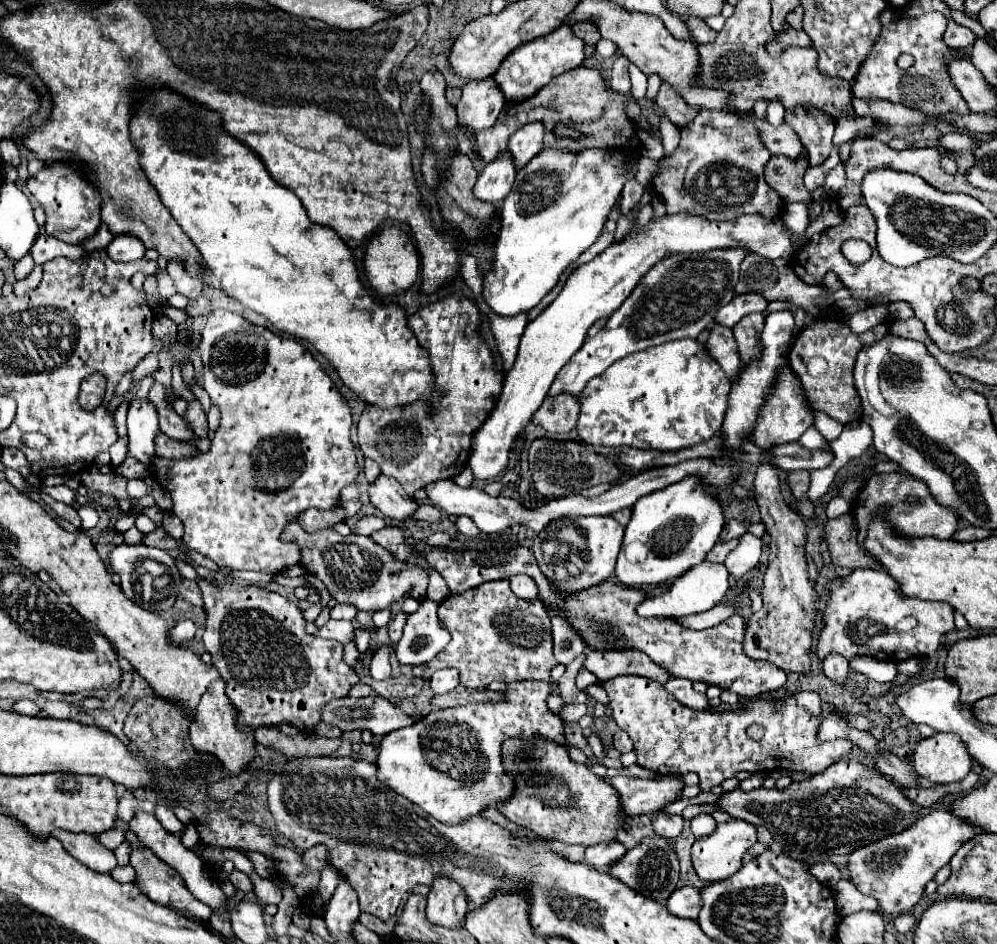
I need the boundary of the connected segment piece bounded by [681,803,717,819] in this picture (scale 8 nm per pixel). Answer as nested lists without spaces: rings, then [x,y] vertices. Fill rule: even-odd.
[[[691,803],[691,805],[681,813],[681,817],[683,817],[683,819],[693,819],[693,817],[699,815],[699,813],[713,813],[713,811],[717,811],[715,805],[699,805],[699,803]]]

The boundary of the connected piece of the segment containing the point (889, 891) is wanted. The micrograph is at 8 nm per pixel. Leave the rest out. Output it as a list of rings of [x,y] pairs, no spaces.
[[[937,809],[919,817],[911,827],[901,833],[883,837],[865,847],[855,849],[847,859],[849,881],[863,893],[871,895],[879,901],[879,913],[883,915],[901,915],[911,911],[921,899],[925,885],[933,879],[933,875],[949,863],[949,859],[957,853],[957,849],[977,835],[969,825],[963,825],[957,817],[951,817],[945,809]]]

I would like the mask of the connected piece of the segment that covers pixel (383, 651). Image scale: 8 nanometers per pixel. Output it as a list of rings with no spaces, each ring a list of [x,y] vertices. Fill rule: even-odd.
[[[381,647],[371,663],[369,663],[369,671],[371,671],[371,677],[373,679],[387,679],[391,675],[391,665],[389,665],[389,647]]]

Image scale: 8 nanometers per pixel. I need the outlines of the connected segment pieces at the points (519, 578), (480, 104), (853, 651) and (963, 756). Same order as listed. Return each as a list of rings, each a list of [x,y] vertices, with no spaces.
[[[513,575],[511,579],[511,589],[517,597],[521,599],[535,599],[539,595],[539,589],[537,589],[537,583],[527,577],[527,575]]]
[[[491,77],[487,81],[479,81],[479,85],[465,85],[457,105],[457,123],[469,133],[479,133],[497,121],[503,105],[503,95],[495,89],[495,81],[491,81]]]
[[[855,569],[847,577],[827,583],[823,629],[815,653],[821,661],[831,653],[839,653],[845,659],[867,655],[893,663],[935,653],[941,635],[953,627],[951,605],[903,597],[899,585],[883,569]]]
[[[935,733],[929,739],[921,739],[913,753],[915,773],[937,785],[961,781],[971,771],[971,765],[967,749],[951,733]]]

